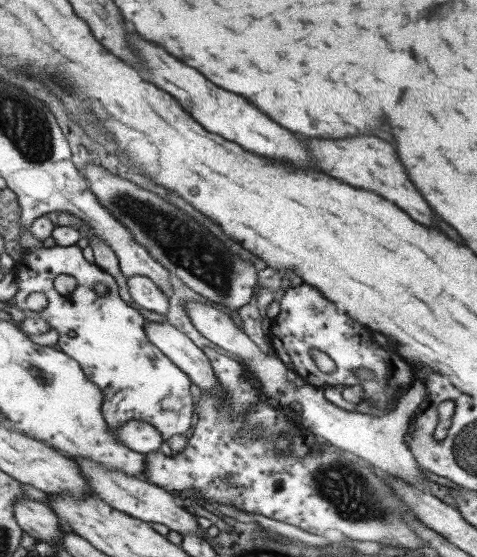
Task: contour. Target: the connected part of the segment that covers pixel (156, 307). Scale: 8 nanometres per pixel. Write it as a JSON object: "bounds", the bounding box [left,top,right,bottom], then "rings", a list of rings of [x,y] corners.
{"bounds":[126,276,170,316],"rings":[[[132,276],[132,278],[126,278],[126,286],[128,286],[128,294],[134,304],[150,312],[162,314],[162,316],[168,314],[168,308],[170,308],[168,296],[150,278]]]}

